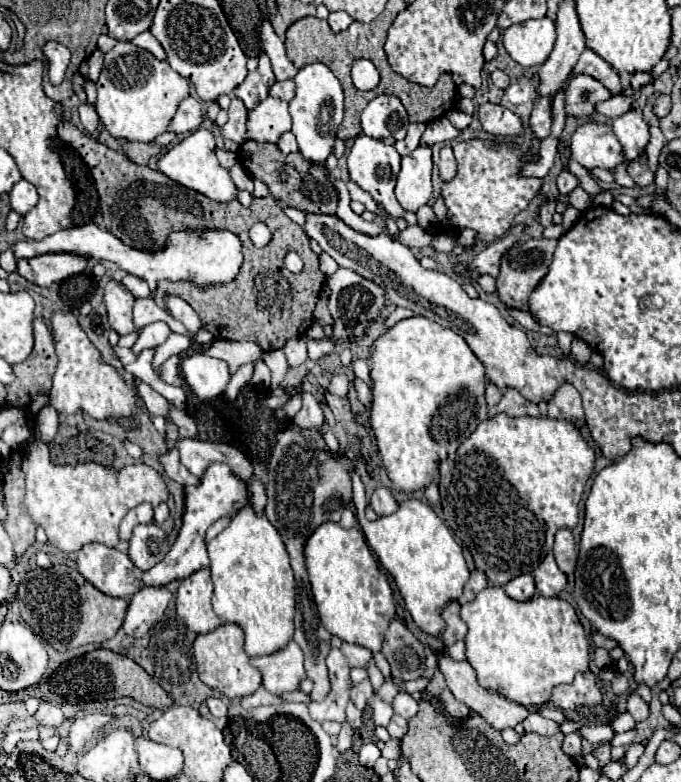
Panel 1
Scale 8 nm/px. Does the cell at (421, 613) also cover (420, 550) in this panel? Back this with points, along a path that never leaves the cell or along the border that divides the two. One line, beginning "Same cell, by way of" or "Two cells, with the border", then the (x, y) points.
Same cell, by way of (422, 605)

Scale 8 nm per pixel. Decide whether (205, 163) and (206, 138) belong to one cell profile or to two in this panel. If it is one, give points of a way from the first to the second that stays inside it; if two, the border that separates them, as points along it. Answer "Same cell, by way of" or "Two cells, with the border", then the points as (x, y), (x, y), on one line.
Same cell, by way of (201, 151)

